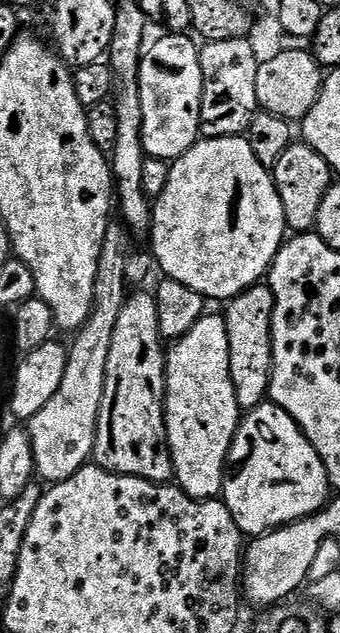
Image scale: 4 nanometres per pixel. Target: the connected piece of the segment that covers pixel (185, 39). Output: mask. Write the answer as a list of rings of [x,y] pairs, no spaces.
[[[187,33],[166,34],[144,50],[139,66],[139,92],[143,118],[143,152],[152,159],[174,161],[180,159],[201,138],[199,126],[203,74],[200,44]]]

